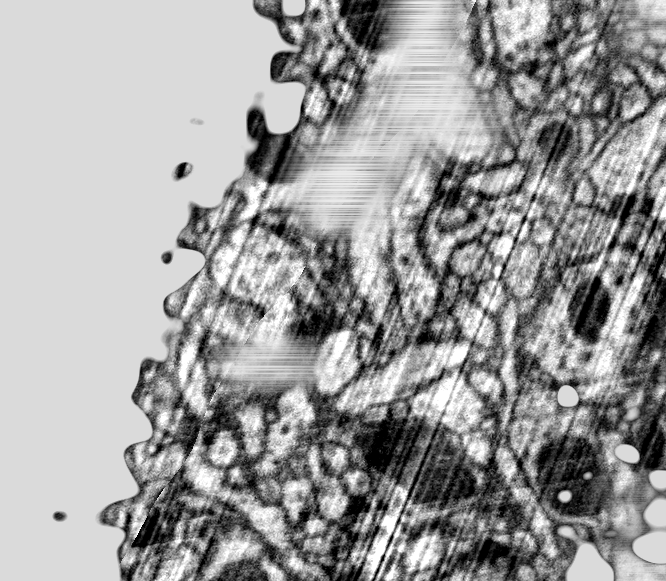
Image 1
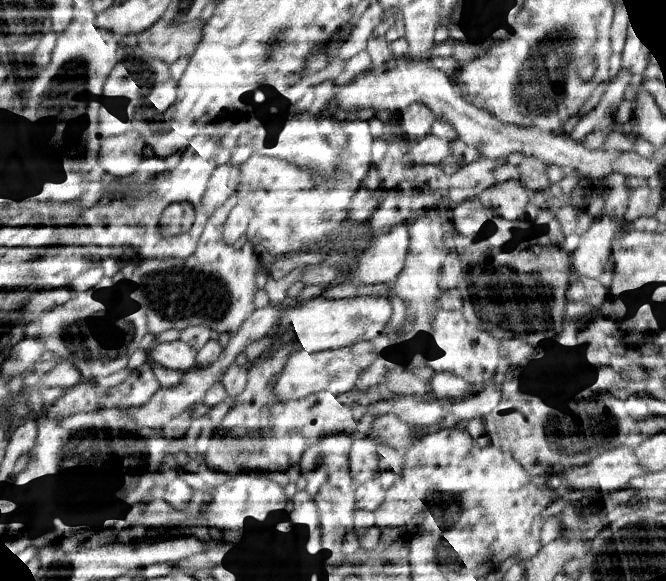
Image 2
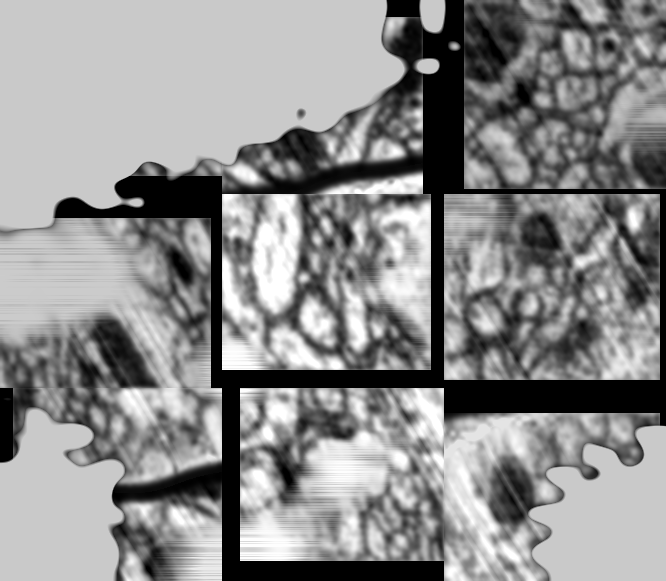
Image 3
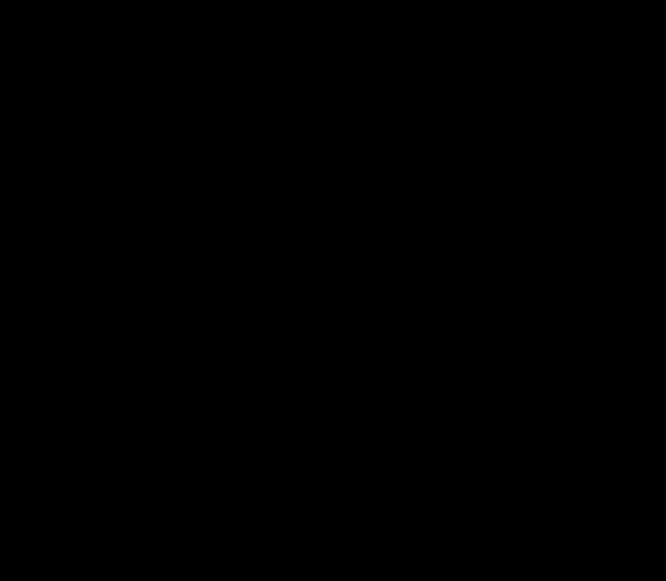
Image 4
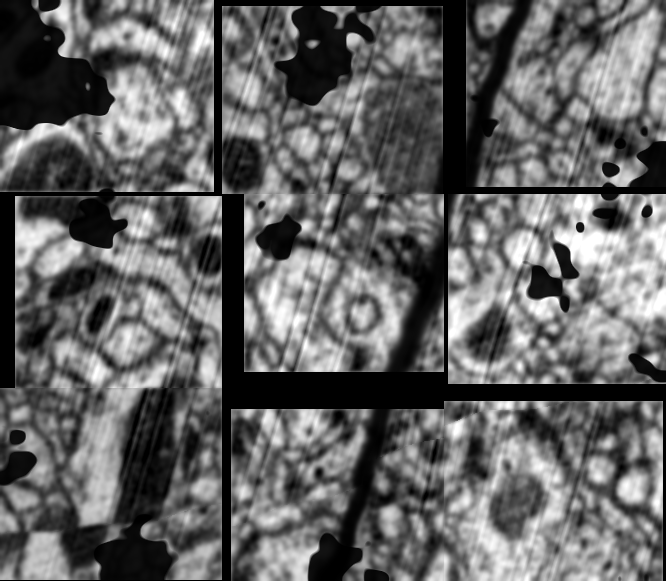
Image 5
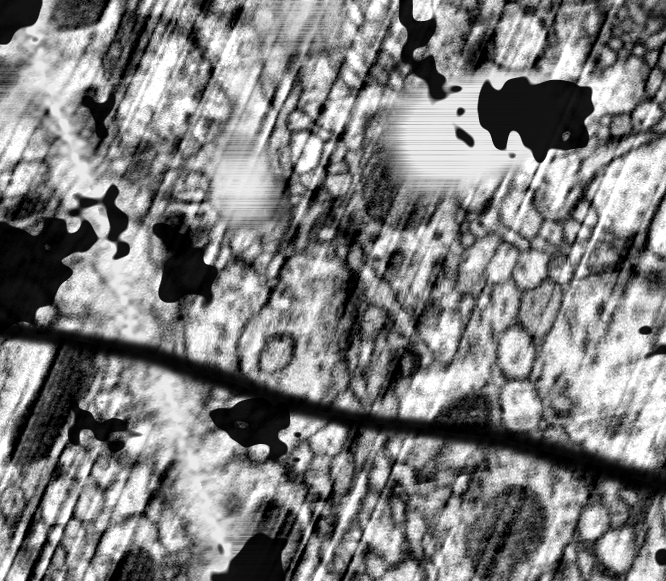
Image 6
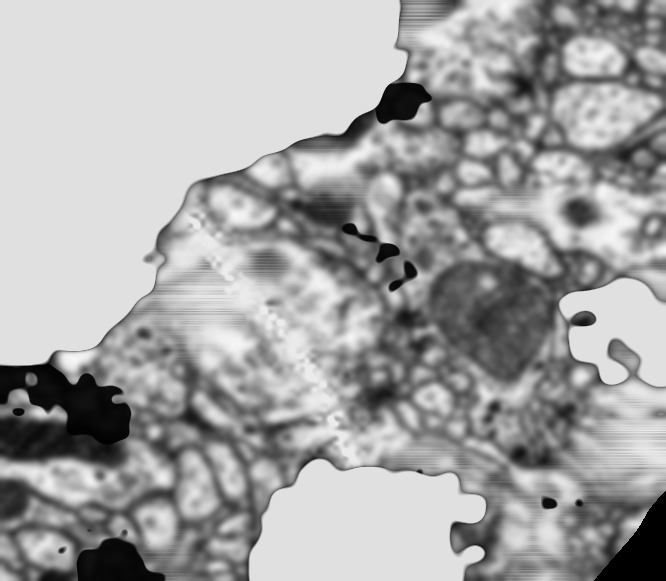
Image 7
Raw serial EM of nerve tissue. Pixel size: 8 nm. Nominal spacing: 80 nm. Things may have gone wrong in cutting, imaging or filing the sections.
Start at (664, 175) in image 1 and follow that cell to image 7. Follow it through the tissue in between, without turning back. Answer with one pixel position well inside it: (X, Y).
(597, 58)

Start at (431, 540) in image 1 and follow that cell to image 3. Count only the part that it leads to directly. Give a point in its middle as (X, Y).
(517, 171)

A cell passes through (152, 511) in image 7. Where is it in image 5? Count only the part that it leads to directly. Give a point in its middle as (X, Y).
(68, 353)

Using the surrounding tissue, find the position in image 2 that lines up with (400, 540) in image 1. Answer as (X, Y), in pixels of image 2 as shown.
(568, 245)

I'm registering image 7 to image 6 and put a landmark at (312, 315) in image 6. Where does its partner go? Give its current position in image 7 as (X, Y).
(318, 298)

